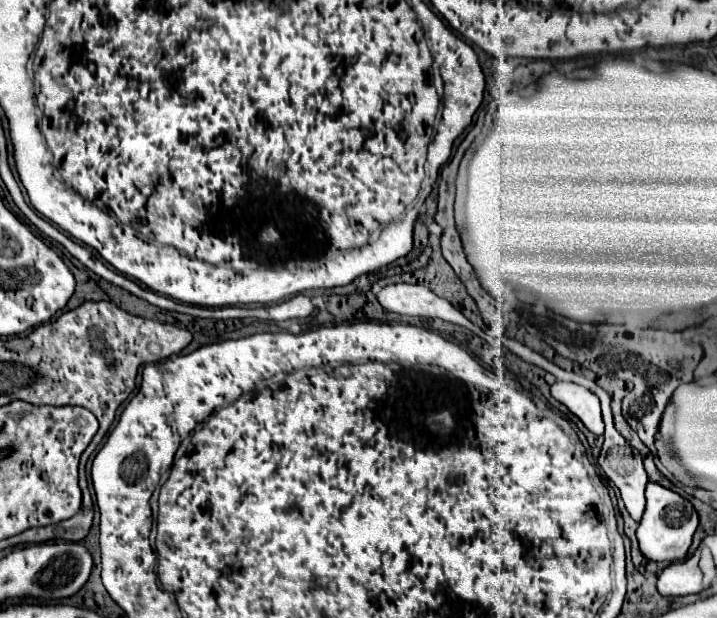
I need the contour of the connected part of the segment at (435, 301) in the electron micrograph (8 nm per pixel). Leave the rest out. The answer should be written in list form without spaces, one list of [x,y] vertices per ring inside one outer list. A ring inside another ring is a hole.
[[[408,283],[386,285],[378,293],[378,301],[386,311],[392,313],[442,319],[468,329],[468,319],[452,303],[438,297],[432,289],[424,285],[408,285]]]

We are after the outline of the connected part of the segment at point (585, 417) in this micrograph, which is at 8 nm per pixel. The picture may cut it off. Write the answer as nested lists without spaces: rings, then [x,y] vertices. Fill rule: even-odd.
[[[556,381],[552,385],[552,397],[564,403],[584,425],[588,431],[594,435],[604,433],[604,421],[600,413],[600,399],[592,395],[590,389],[576,385],[576,383],[566,383],[566,381]]]

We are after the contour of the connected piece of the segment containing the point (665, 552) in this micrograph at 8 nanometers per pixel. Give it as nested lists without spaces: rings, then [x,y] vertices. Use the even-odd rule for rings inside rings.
[[[650,481],[646,485],[646,511],[638,525],[636,537],[640,543],[640,551],[648,559],[652,559],[656,563],[664,563],[664,561],[672,563],[672,561],[684,559],[688,553],[688,547],[692,543],[692,535],[694,535],[696,527],[698,527],[698,513],[686,497],[682,497],[676,491],[666,489],[654,481]]]

